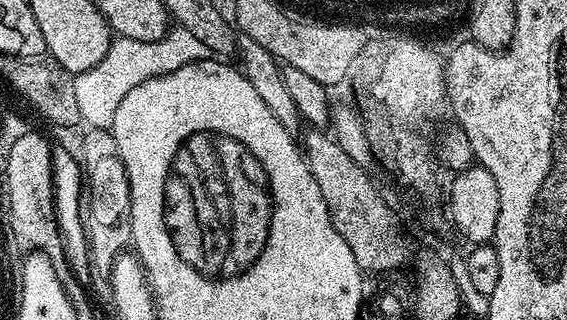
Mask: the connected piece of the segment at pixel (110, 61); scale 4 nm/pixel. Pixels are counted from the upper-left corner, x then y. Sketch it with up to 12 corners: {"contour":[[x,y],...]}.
{"contour":[[180,25],[152,42],[116,37],[74,75],[82,121],[108,129],[145,80],[205,62]]}

